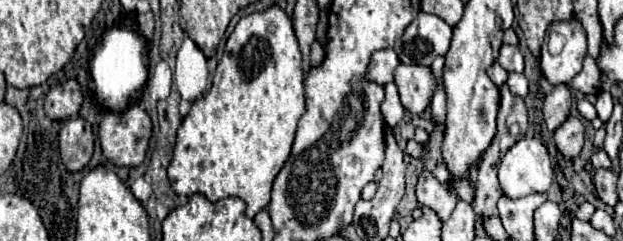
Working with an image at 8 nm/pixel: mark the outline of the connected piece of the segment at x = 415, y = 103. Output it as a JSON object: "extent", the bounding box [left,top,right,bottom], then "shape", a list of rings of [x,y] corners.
{"extent":[393,65,435,115],"shape":[[[399,65],[393,73],[393,81],[399,89],[403,107],[409,113],[421,115],[429,105],[435,89],[435,77],[431,69],[421,65]]]}

